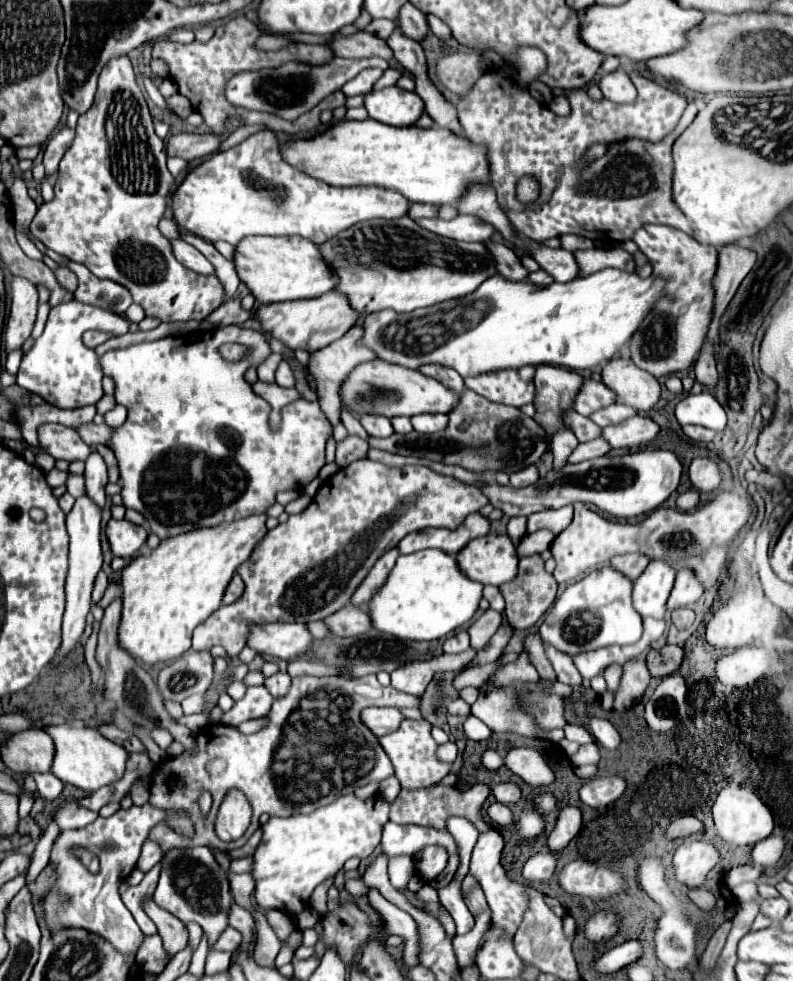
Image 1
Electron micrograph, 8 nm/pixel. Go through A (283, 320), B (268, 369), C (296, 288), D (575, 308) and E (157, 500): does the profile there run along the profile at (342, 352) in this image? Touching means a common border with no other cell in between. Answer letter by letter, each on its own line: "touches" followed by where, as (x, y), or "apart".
A: touches (338, 338)
B: apart
C: apart
D: touches (365, 343)
E: touches (324, 413)

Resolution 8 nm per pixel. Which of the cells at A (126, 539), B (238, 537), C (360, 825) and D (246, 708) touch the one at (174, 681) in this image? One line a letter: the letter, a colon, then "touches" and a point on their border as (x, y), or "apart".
A: apart
B: touches (176, 658)
C: apart
D: apart

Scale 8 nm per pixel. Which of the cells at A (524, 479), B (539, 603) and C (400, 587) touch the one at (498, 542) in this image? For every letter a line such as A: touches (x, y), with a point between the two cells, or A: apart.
A: apart
B: touches (516, 576)
C: touches (466, 574)

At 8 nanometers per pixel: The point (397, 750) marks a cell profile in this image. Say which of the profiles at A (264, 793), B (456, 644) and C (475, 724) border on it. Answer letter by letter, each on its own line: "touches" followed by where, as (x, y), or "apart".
A: touches (387, 755)
B: apart
C: apart

